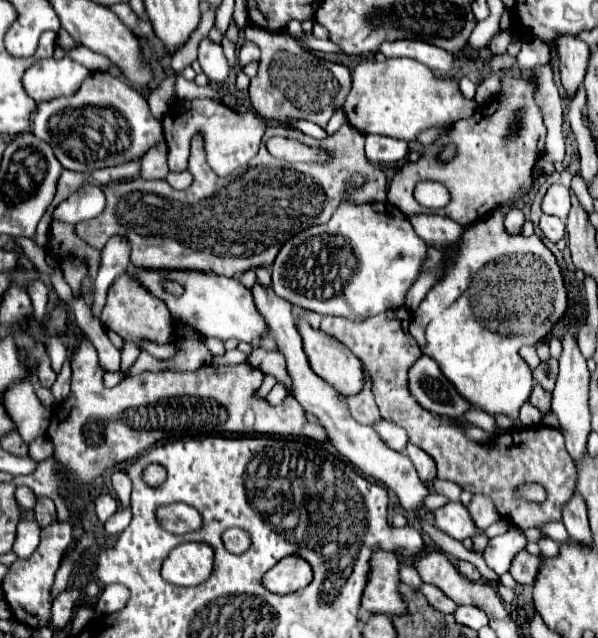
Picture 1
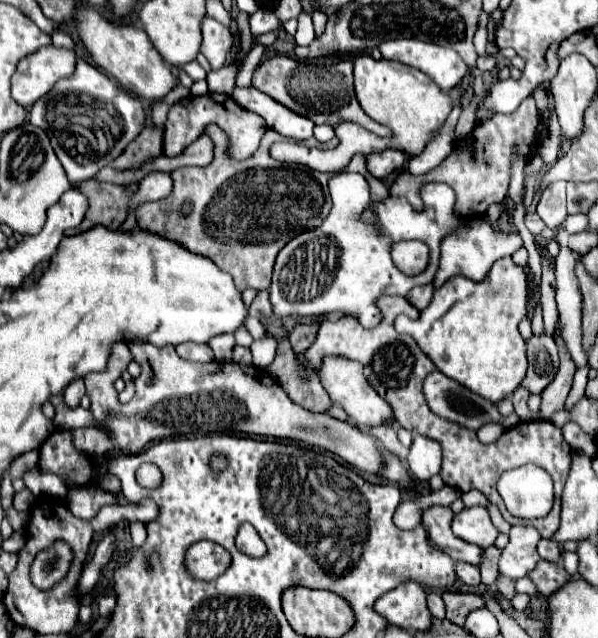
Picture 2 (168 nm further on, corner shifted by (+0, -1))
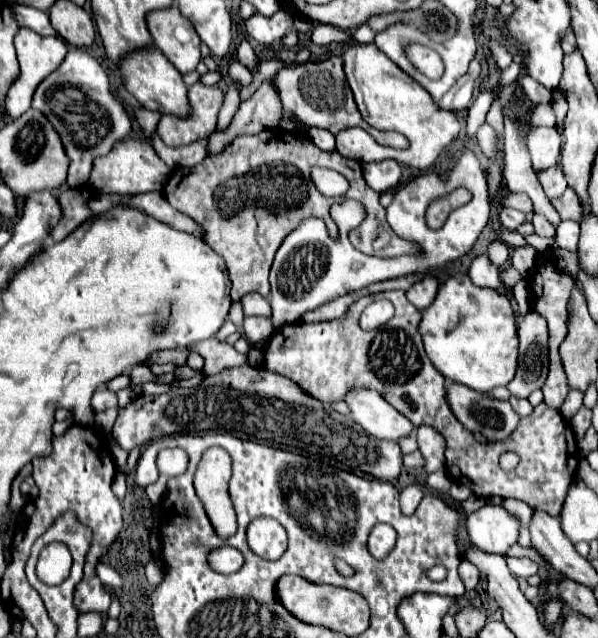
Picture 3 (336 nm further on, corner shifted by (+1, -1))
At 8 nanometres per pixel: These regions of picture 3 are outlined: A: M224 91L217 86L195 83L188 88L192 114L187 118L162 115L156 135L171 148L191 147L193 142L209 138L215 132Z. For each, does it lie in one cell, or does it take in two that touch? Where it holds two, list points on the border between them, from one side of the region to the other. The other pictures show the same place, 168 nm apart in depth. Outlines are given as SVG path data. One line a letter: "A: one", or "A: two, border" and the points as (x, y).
A: one

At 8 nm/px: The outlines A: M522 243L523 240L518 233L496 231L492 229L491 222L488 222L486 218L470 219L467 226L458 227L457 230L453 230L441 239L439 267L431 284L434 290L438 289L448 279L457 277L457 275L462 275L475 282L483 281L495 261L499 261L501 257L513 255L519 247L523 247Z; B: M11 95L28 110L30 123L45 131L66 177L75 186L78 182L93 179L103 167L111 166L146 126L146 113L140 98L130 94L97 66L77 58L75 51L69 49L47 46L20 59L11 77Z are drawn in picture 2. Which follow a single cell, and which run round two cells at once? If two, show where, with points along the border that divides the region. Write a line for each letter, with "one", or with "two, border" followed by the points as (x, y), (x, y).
A: one
B: two, border (77, 58), (72, 74), (69, 77), (59, 79), (28, 111)

